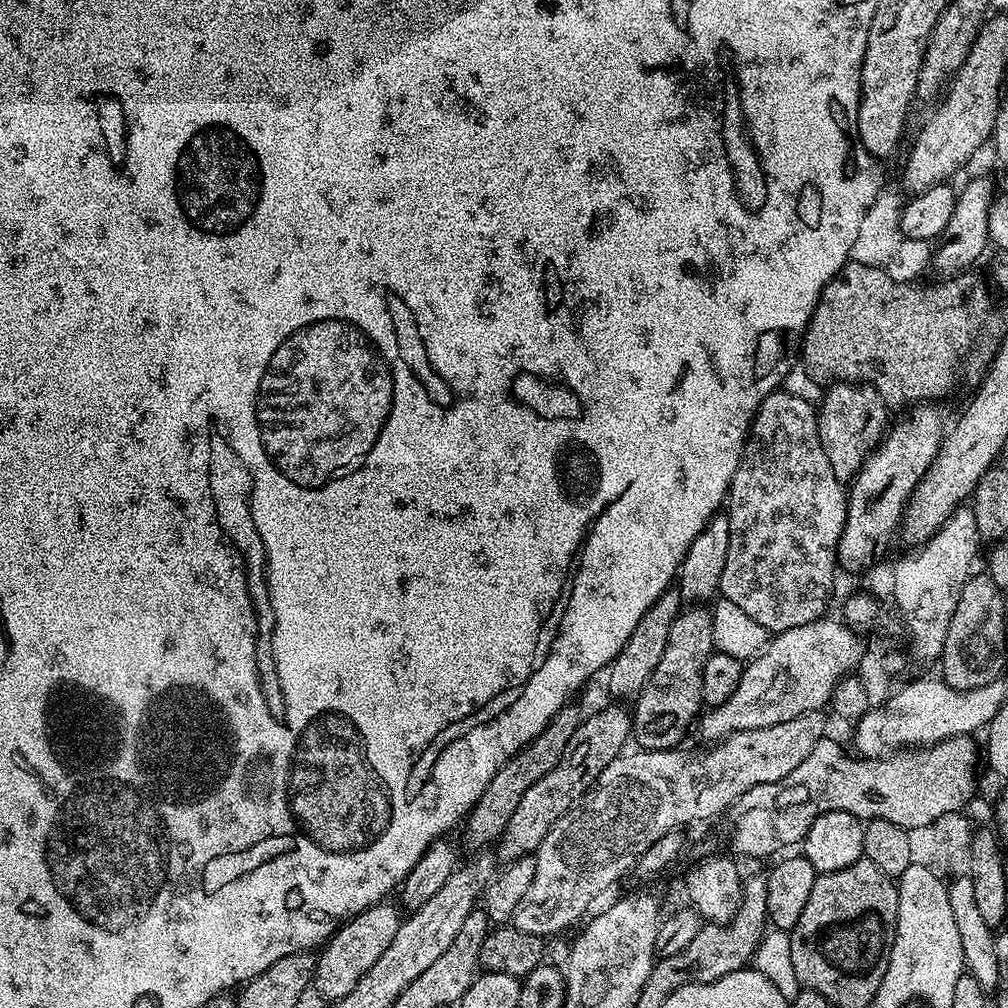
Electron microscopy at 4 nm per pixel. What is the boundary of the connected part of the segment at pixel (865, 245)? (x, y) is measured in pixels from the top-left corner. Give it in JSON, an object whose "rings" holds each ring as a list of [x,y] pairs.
{"rings":[[[884,188],[878,198],[870,206],[870,210],[862,218],[858,226],[858,233],[851,247],[850,258],[855,264],[874,266],[894,278],[895,281],[913,283],[920,278],[920,274],[931,265],[933,249],[927,240],[910,239],[900,231],[900,218],[906,203],[903,189]]]}

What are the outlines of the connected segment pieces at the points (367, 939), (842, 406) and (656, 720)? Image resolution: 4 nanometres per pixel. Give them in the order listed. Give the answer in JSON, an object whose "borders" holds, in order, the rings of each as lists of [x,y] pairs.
{"borders":[[[[381,902],[362,910],[357,916],[341,924],[328,937],[326,947],[316,956],[314,977],[314,988],[325,996],[325,1001],[341,999],[354,990],[358,986],[358,980],[370,970],[374,962],[377,962],[378,958],[385,953],[386,948],[390,946],[390,942],[398,933],[402,914],[400,914],[401,909],[395,903],[394,905],[388,903]]],[[[832,382],[823,389],[816,414],[818,438],[822,442],[822,450],[826,450],[826,458],[830,458],[830,470],[834,470],[834,478],[848,482],[858,474],[869,452],[873,452],[883,440],[889,420],[890,409],[874,386]]],[[[688,606],[680,611],[674,618],[674,626],[670,626],[670,634],[666,637],[666,650],[662,654],[661,660],[658,661],[658,666],[654,666],[654,674],[650,674],[650,678],[645,682],[644,688],[641,690],[639,696],[635,697],[634,705],[636,704],[636,712],[631,713],[632,718],[632,734],[631,739],[633,741],[637,740],[639,747],[641,749],[650,752],[663,752],[665,750],[672,750],[677,747],[676,744],[684,735],[688,732],[688,727],[693,727],[694,721],[701,715],[702,705],[704,704],[704,699],[702,698],[702,670],[706,666],[706,662],[712,656],[714,651],[714,630],[712,629],[712,614],[707,607],[704,606]]]]}

